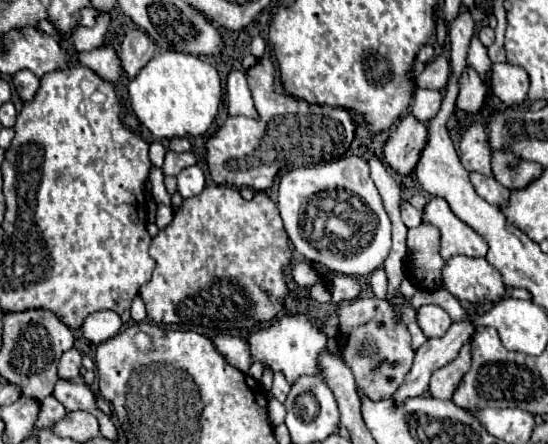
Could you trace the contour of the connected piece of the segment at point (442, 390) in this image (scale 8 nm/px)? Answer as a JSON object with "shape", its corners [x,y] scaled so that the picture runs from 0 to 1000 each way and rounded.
{"shape":[[[859,764],[841,782],[834,809],[827,809],[819,822],[812,822],[790,840],[783,885],[794,899],[823,899],[827,885],[834,881],[845,845],[856,836],[856,827],[859,827]]]}

